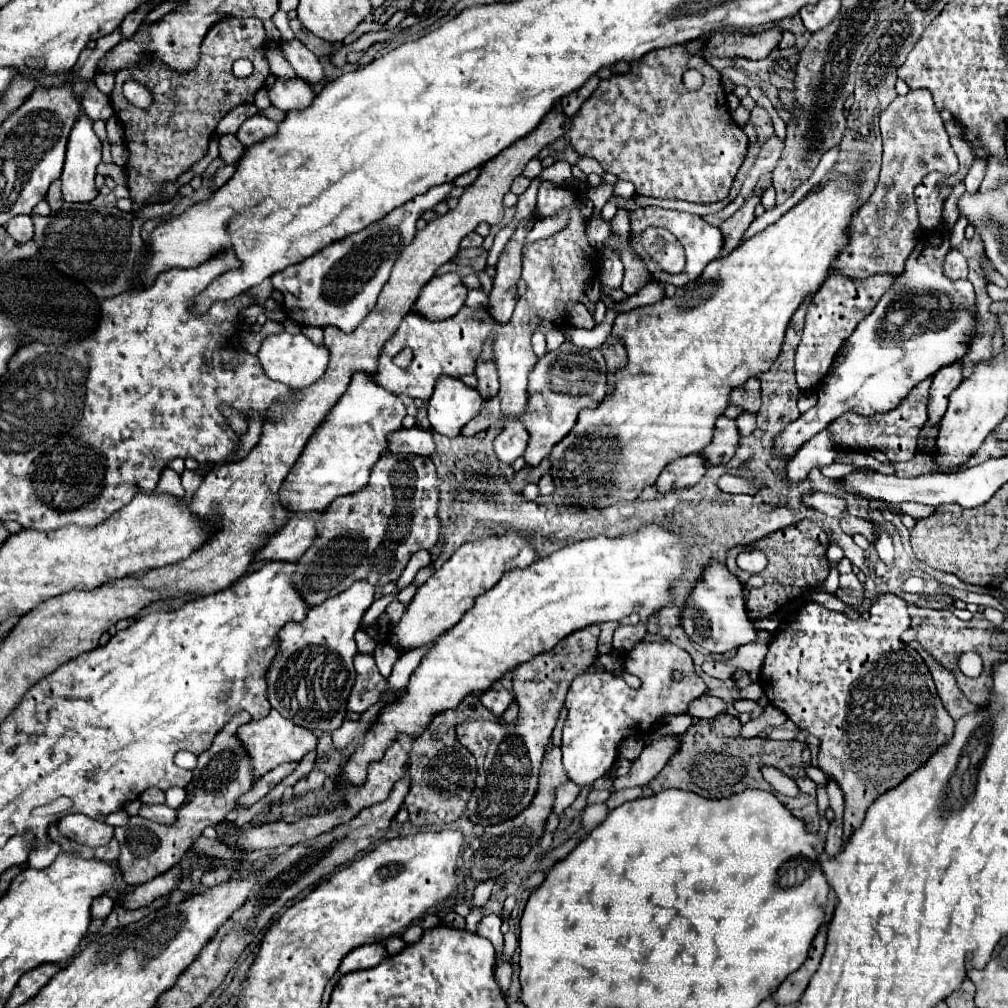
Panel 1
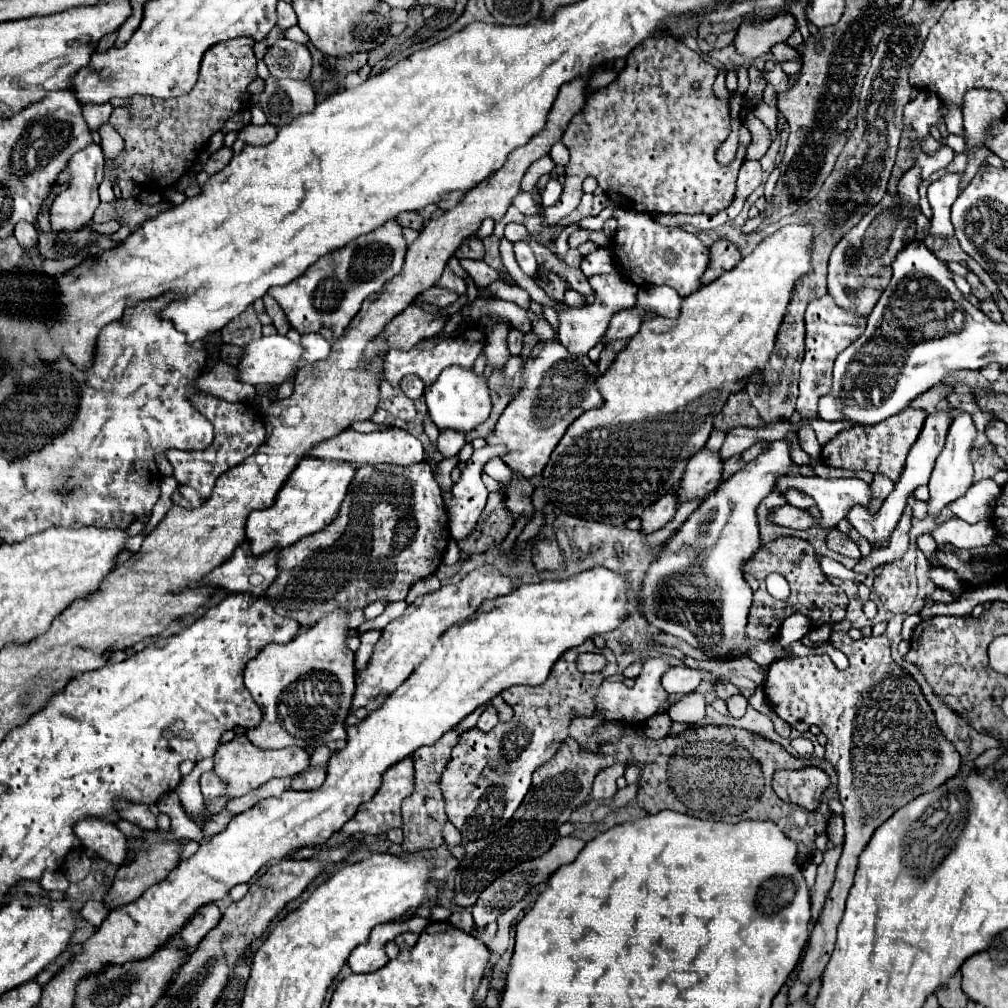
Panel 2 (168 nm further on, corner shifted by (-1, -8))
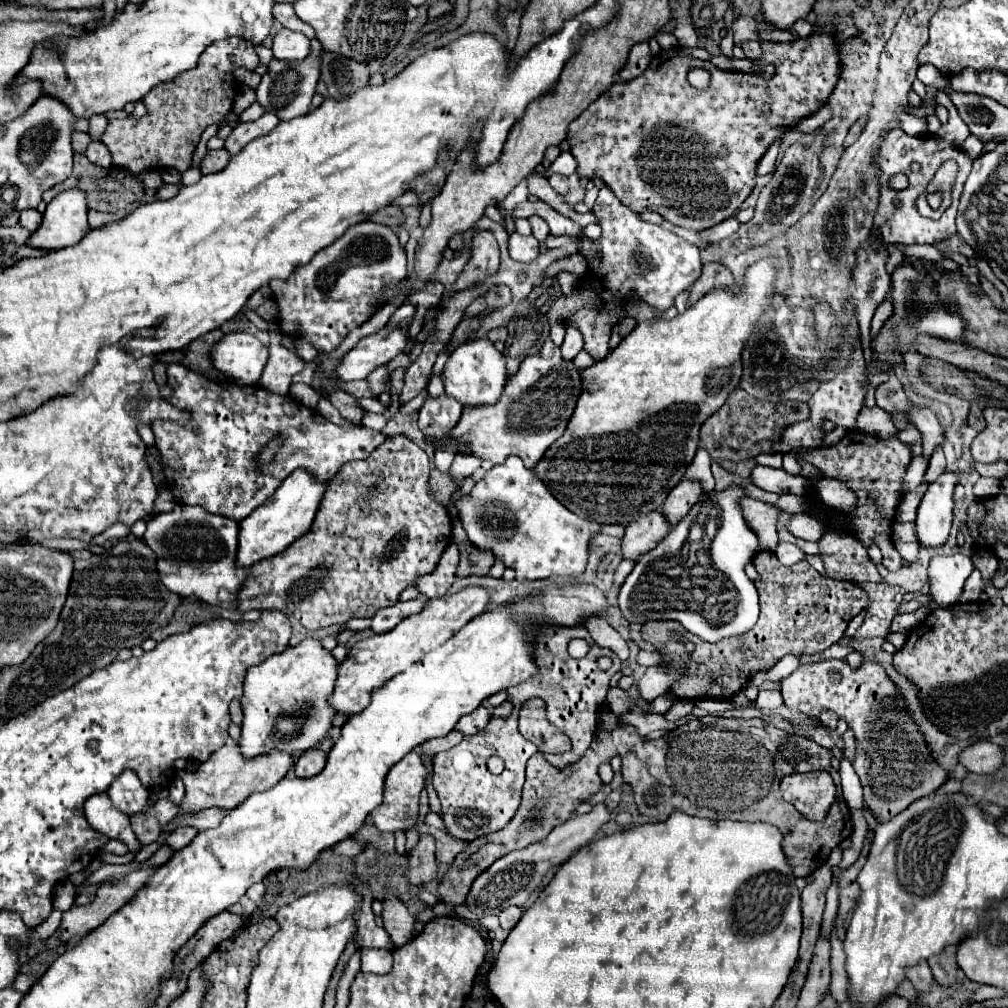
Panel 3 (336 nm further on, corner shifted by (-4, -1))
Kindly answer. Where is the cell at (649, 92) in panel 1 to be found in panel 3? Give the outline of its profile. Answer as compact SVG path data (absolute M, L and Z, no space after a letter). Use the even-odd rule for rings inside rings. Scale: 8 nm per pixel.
M815 25L813 31L815 33L807 39L797 37L789 43L761 43L763 55L755 65L775 65L775 75L771 79L763 79L757 71L721 71L709 61L685 55L681 47L661 51L639 77L625 83L613 83L609 91L593 101L583 115L569 125L567 141L579 163L579 177L593 179L593 175L599 175L617 199L635 213L655 211L665 221L685 229L703 231L733 217L753 191L757 163L769 145L785 131L795 129L801 119L821 109L837 85L841 59L837 53L835 29ZM695 67L711 73L707 89L689 85L687 73Z

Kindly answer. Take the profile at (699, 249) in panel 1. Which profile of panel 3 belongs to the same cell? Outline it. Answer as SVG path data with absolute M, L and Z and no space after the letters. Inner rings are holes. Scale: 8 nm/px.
M607 185L599 189L599 197L595 201L593 213L601 227L601 237L593 243L593 251L599 257L599 265L589 271L591 281L587 281L587 275L583 277L583 287L597 293L597 303L593 307L583 307L575 311L563 321L563 325L577 327L585 339L583 349L595 361L601 361L609 353L611 325L615 323L609 317L609 313L625 305L625 295L635 293L647 305L665 311L673 305L675 295L689 289L699 279L701 259L699 259L699 247L661 229L659 225L641 221L637 213L633 213L629 207L619 203L615 193ZM641 257L645 259L643 267L641 267Z

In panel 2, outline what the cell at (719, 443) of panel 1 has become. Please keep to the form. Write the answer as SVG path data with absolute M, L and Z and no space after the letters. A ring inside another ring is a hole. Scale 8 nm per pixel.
M702 448L702 452L696 452L682 476L682 482L678 486L678 500L686 502L692 498L708 496L722 484L722 468L724 460L720 452L712 452L708 448Z

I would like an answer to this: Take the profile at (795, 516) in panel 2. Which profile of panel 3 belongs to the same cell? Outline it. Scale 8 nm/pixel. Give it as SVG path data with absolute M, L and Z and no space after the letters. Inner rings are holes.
M747 497L745 501L741 501L741 513L745 513L745 521L749 521L749 529L757 533L761 549L775 551L779 543L777 529L775 529L779 509L775 505L767 505L767 503Z

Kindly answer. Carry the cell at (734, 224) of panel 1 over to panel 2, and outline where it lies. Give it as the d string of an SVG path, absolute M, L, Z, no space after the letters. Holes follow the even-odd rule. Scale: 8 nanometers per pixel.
M720 238L716 240L712 246L710 246L710 266L706 270L706 274L702 276L702 284L708 284L712 280L716 280L722 272L726 270L732 270L738 262L740 262L740 248L726 240L726 238Z

